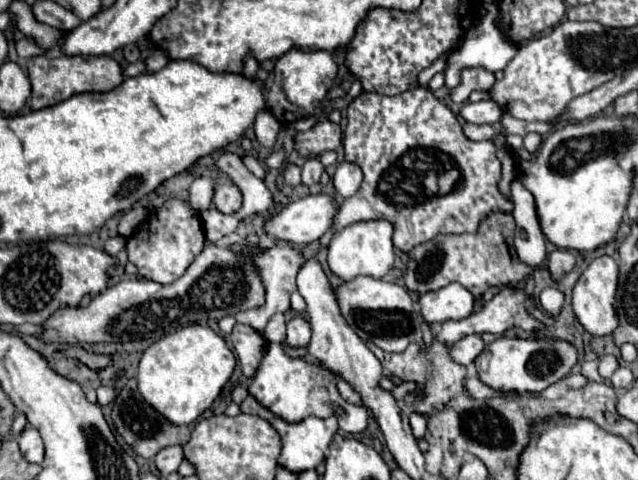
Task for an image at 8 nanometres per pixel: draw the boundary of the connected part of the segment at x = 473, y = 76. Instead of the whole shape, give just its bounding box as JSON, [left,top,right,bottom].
[451,68,495,104]

